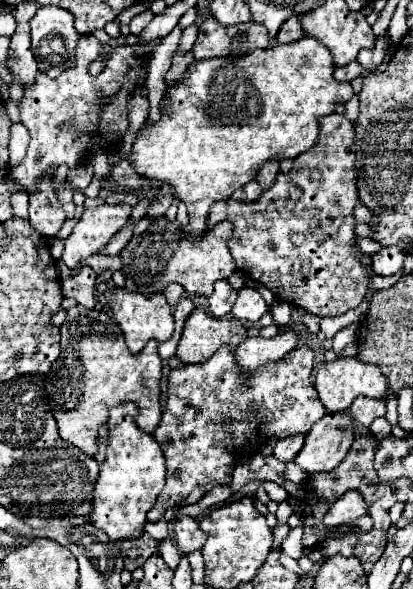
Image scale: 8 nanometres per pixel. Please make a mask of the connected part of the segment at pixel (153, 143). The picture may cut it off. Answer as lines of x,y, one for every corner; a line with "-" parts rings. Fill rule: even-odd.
304,36
296,42
290,44
278,44
274,48
266,48
266,50
254,50
252,54
244,56
244,58
212,58
212,60
196,60
192,62
192,66
188,66
188,78
184,78
184,82
180,82
180,86
170,86
164,94
164,110
160,110
160,120
154,122
152,126
142,126
142,130
136,134
136,140
132,144
128,162
130,166
136,170
136,174
150,178
150,180
160,180
164,184
170,184
174,190
174,196
178,200
182,200
188,208
188,216
190,216
190,234
192,236
200,236
206,230
206,218
208,218
208,210
214,202
218,200
226,200
232,196
232,192
236,188
242,188
246,182
250,182
258,168
268,162
268,160
284,160
284,158
296,158
302,152
308,152
316,140
318,140
318,118
332,114
336,104
340,102
348,102
354,92
352,86
348,82
336,82
334,76
334,62
332,62
332,54
328,54
326,46
322,46
320,42
316,42
310,36

